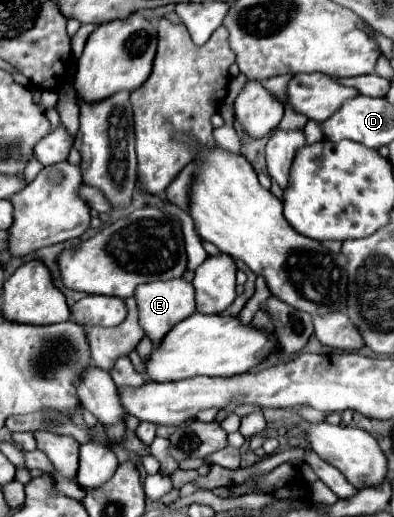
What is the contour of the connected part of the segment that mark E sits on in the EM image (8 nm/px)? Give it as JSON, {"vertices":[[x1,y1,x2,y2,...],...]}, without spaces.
{"vertices":[[177,277,177,279,171,279,171,281,167,279,167,281,153,281,153,283,139,285,137,291,135,291,135,299,139,303,139,323,155,345,165,337,165,333,175,323,183,321,185,317,189,317,195,311,193,285,189,281,185,281,183,277]]}

